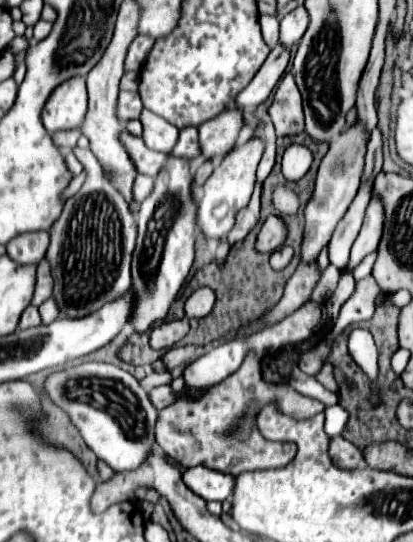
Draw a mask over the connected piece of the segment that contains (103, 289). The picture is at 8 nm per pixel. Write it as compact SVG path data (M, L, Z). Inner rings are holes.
M72 149L88 171L82 189L64 205L60 219L50 229L48 261L54 275L54 299L62 315L80 317L100 309L110 299L130 289L130 259L136 243L136 221L130 205L110 181L104 179L102 167L90 149ZM98 205L98 211L96 211ZM100 231L100 241L98 241Z

